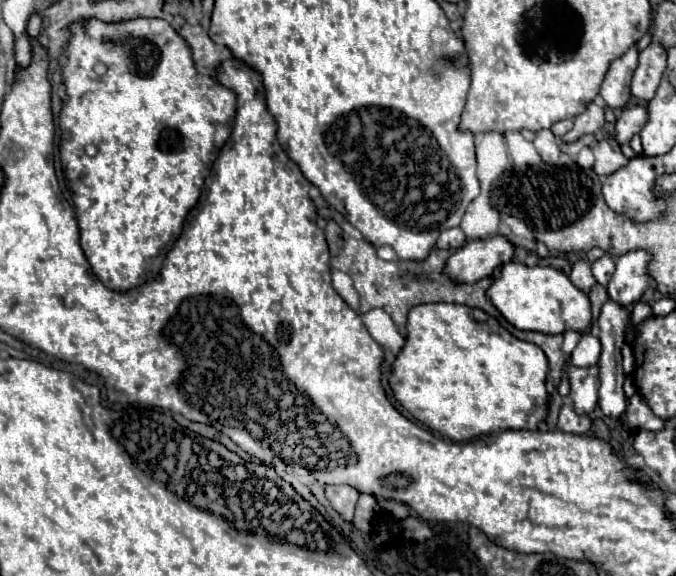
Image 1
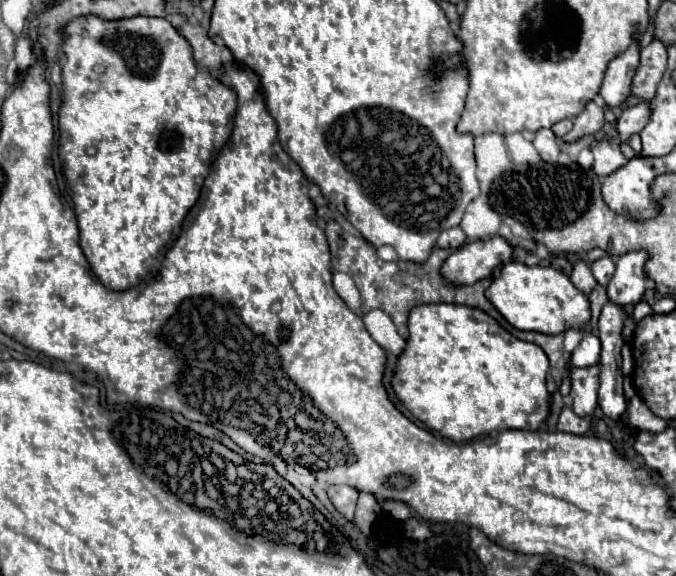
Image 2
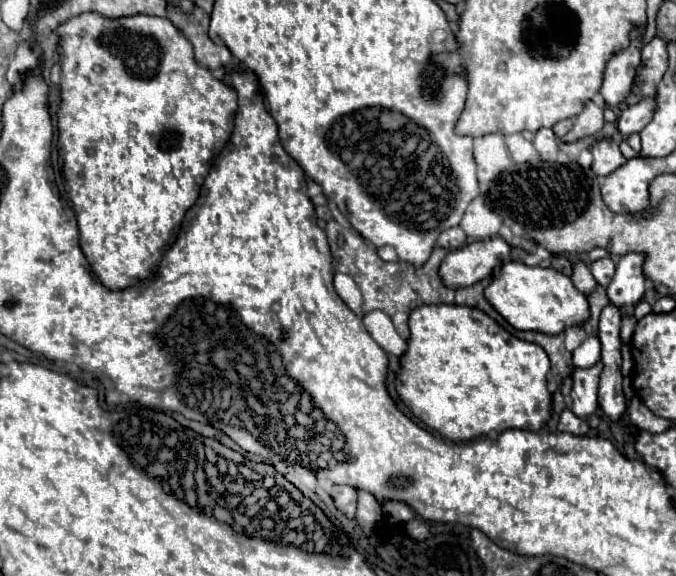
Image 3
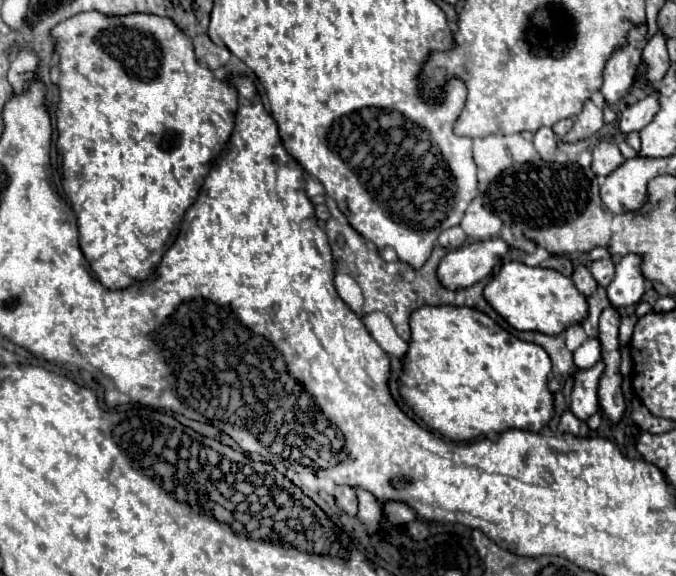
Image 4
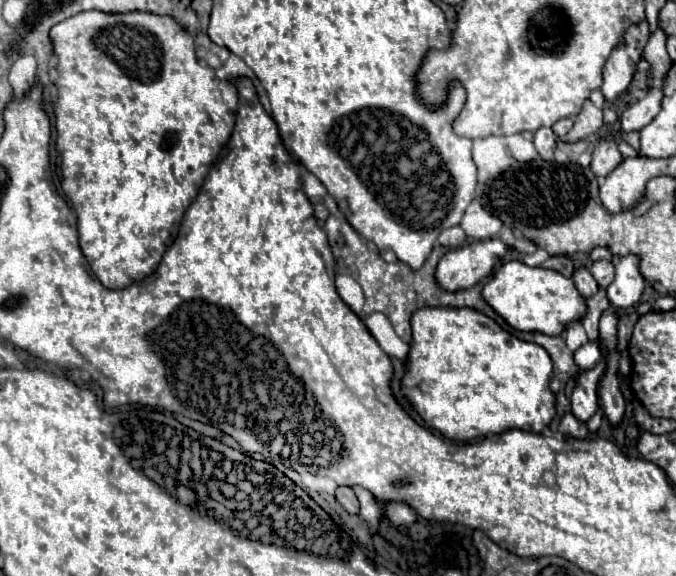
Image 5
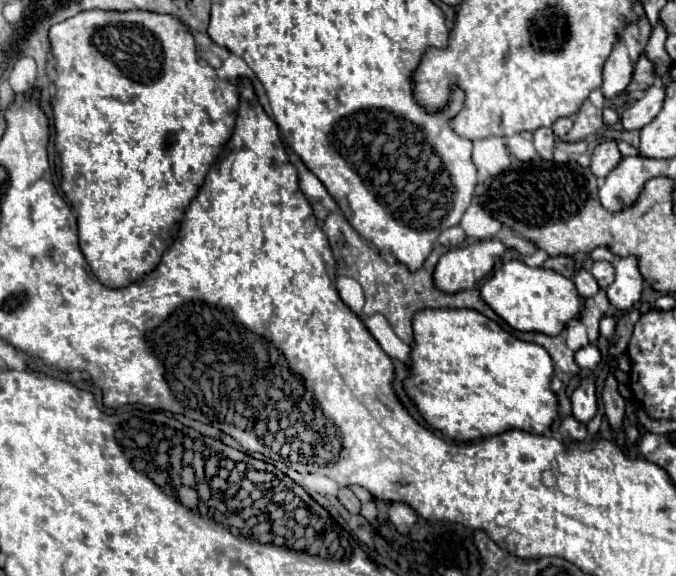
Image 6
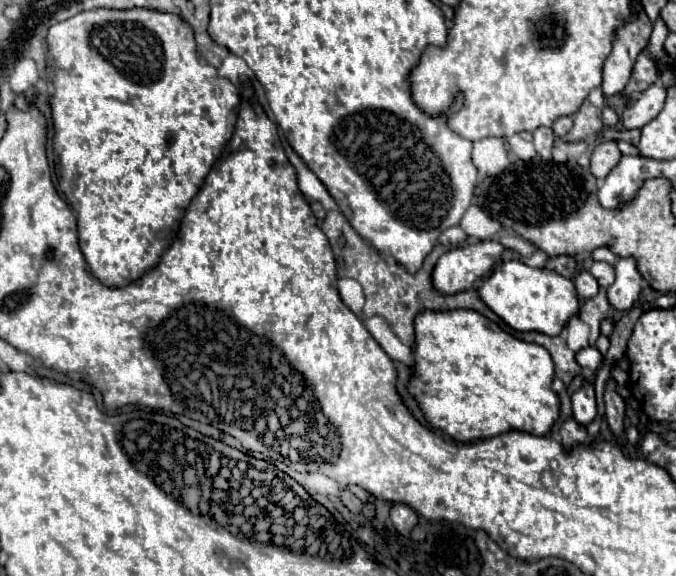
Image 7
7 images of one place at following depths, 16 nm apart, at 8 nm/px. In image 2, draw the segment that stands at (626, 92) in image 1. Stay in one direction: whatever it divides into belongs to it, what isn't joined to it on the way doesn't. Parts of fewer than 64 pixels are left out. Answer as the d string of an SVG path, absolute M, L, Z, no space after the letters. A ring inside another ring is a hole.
M634 42L624 54L620 54L610 62L600 88L600 96L604 98L606 106L618 108L628 100L632 76L638 66L638 56L640 56L638 42Z

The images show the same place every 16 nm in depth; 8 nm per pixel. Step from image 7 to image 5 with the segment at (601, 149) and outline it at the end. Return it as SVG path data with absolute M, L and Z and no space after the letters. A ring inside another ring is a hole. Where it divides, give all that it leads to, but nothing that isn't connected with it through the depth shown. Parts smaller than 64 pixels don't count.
M600 140L592 152L592 172L596 176L608 176L622 160L624 158L614 140Z

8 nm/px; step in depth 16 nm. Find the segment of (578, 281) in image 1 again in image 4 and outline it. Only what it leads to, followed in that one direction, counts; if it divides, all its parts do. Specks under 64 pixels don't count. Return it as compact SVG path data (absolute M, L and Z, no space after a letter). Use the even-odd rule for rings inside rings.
M578 264L576 268L574 268L574 274L572 274L572 282L574 282L574 286L584 294L584 296L590 296L594 290L596 290L596 280L594 280L594 276L590 274L590 270L584 266L584 264Z

